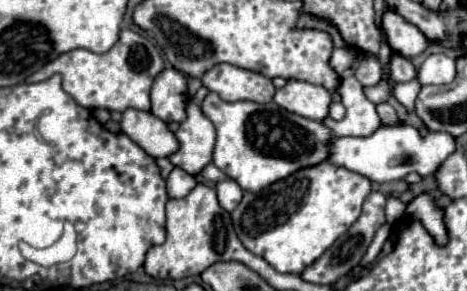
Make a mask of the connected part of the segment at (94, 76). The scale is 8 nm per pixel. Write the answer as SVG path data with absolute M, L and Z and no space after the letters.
M123 29L117 45L109 49L107 53L93 53L87 49L73 49L69 53L63 53L61 57L49 61L39 71L35 71L31 77L27 77L27 83L39 83L49 79L51 75L59 73L63 77L63 89L83 107L103 107L109 111L125 111L129 107L139 111L149 111L149 91L153 85L153 79L163 71L165 63L157 47L143 35Z

